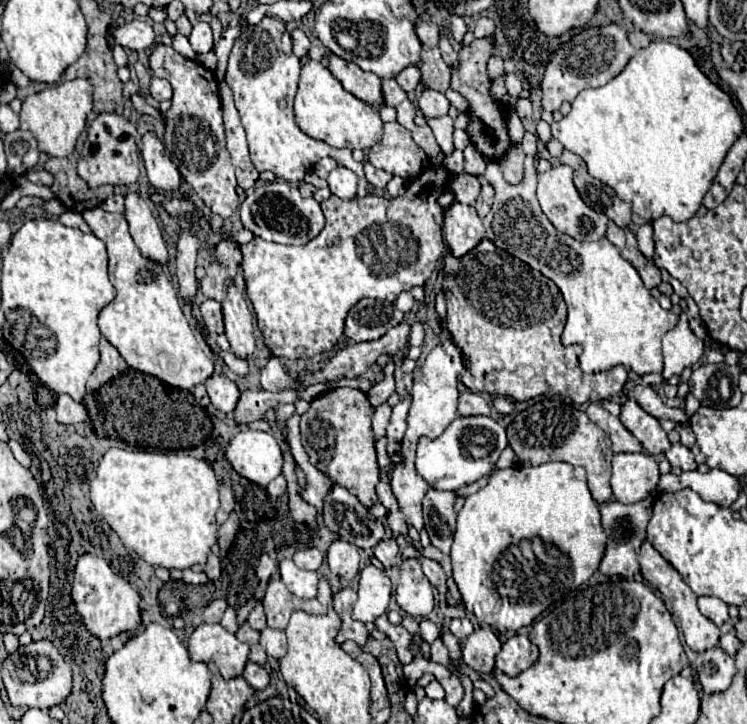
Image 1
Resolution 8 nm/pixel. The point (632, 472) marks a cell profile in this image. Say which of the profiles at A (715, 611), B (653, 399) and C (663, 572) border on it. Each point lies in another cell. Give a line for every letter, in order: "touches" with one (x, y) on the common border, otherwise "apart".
A: apart
B: apart
C: apart

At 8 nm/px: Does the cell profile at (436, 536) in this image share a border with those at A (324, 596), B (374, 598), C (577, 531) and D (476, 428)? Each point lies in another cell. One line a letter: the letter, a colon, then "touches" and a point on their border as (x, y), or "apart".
A: apart
B: apart
C: touches (453, 533)
D: touches (443, 490)

